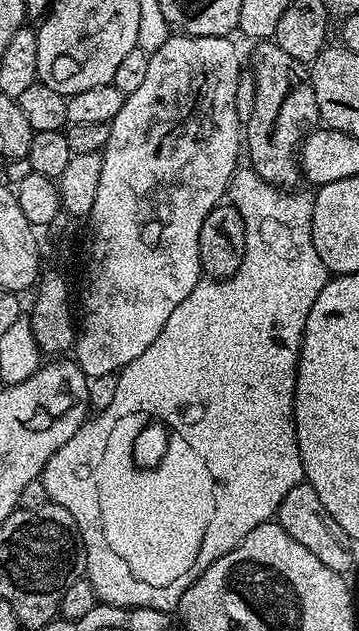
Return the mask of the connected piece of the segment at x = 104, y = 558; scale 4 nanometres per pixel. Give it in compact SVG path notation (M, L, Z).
M237 169L231 174L231 180L227 182L226 198L245 221L247 244L241 269L237 269L237 273L227 279L208 278L201 289L189 293L189 297L185 297L185 301L181 301L181 305L173 309L169 321L165 321L165 329L157 333L153 345L149 345L149 349L145 349L145 353L141 353L137 361L118 372L117 394L109 404L109 409L88 418L74 437L49 457L47 467L41 474L48 500L73 513L85 563L87 559L85 578L93 585L96 600L108 603L111 607L152 607L158 611L174 612L185 589L189 589L189 585L193 585L193 581L197 581L197 577L201 577L201 573L205 573L205 569L209 569L213 561L225 557L225 553L229 553L242 539L249 537L249 533L253 533L259 523L268 522L278 512L285 493L289 493L289 489L305 479L295 436L295 378L309 309L313 309L317 293L325 289L329 278L327 266L323 264L321 257L317 257L317 249L313 245L313 199L303 189L274 187L250 169Z

